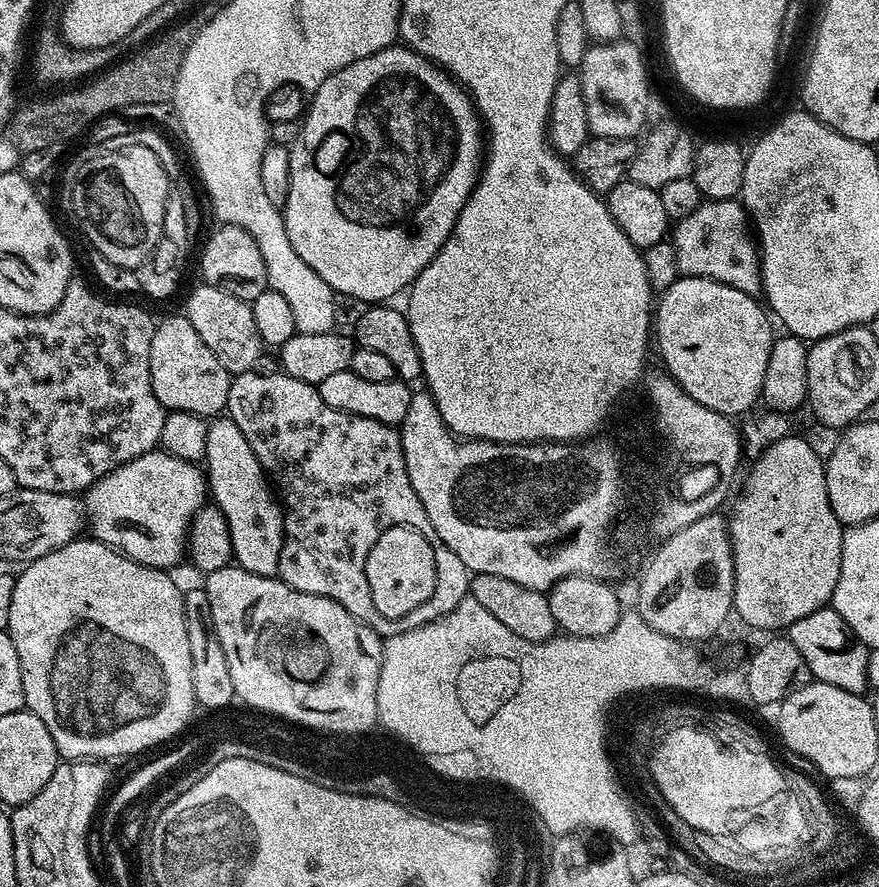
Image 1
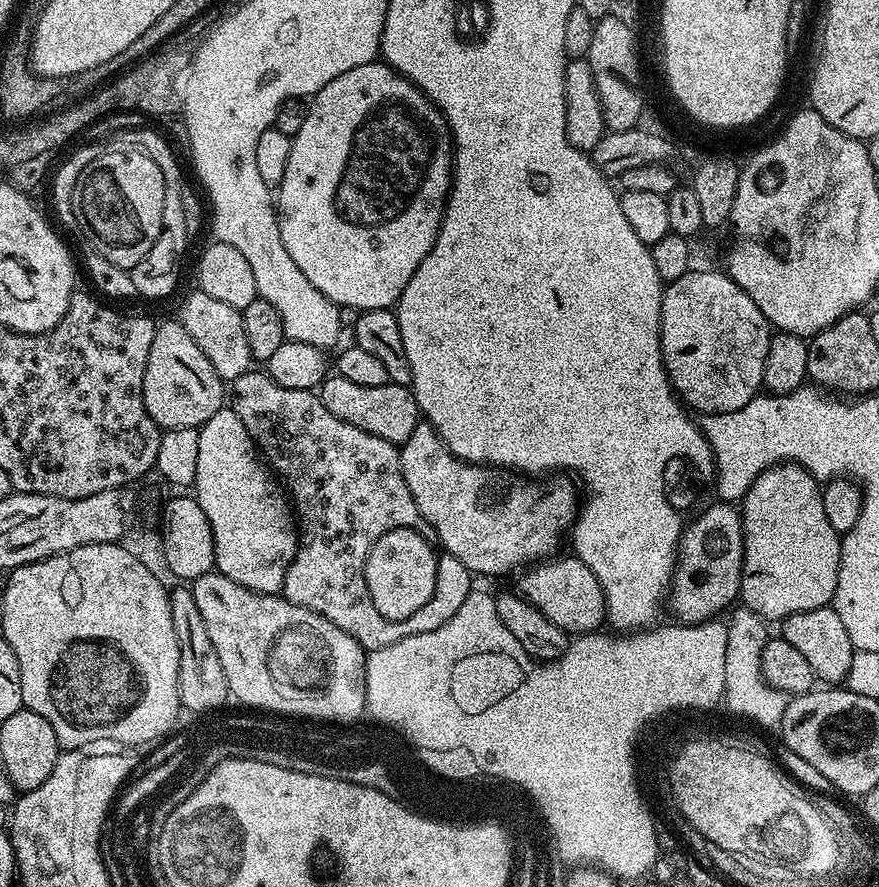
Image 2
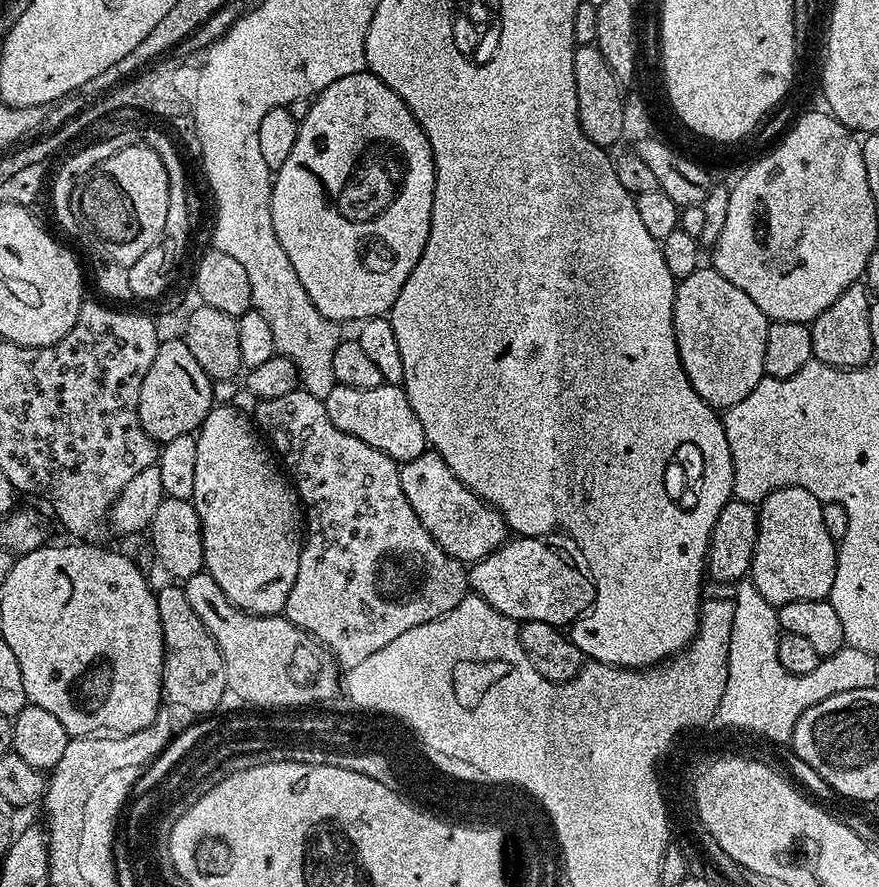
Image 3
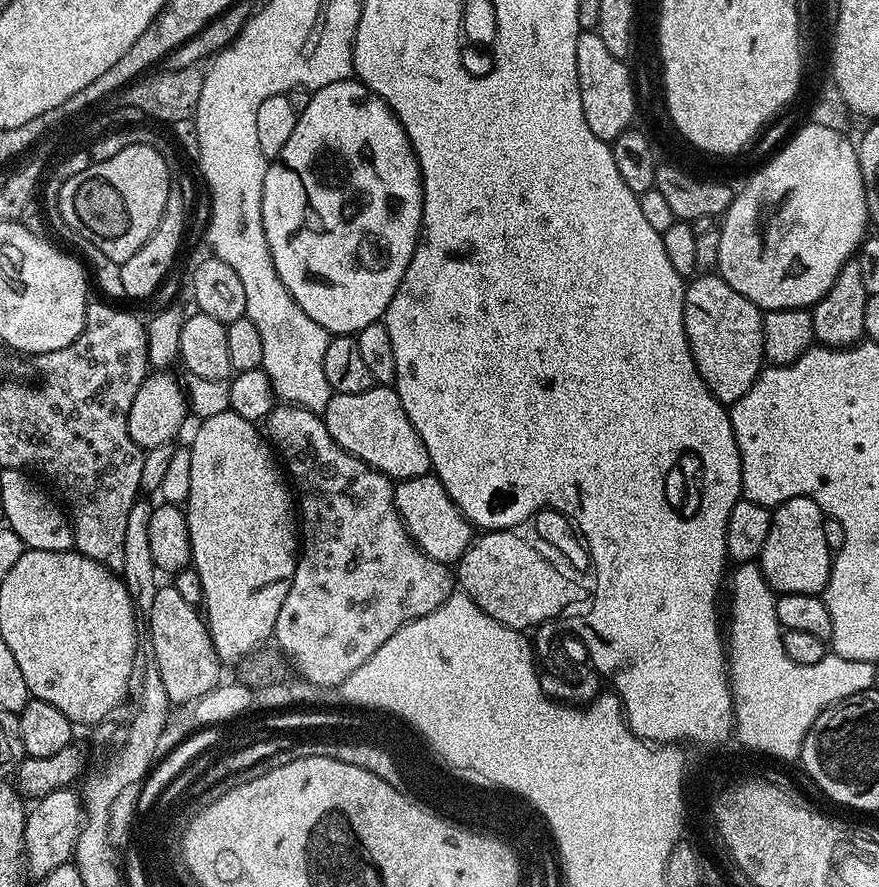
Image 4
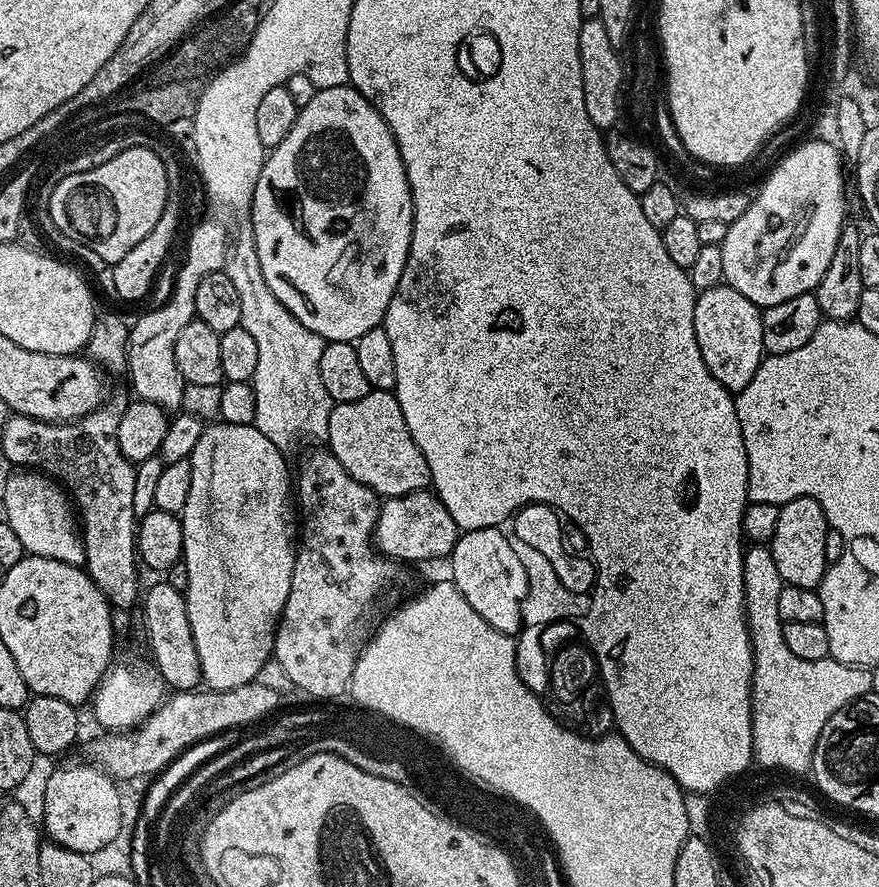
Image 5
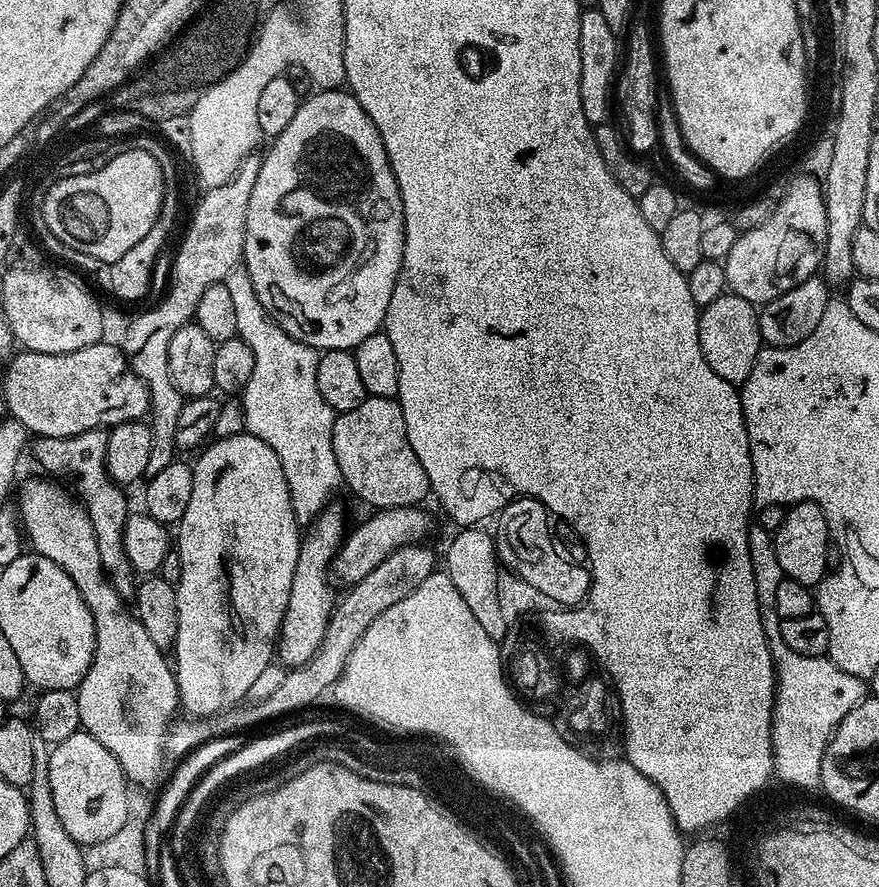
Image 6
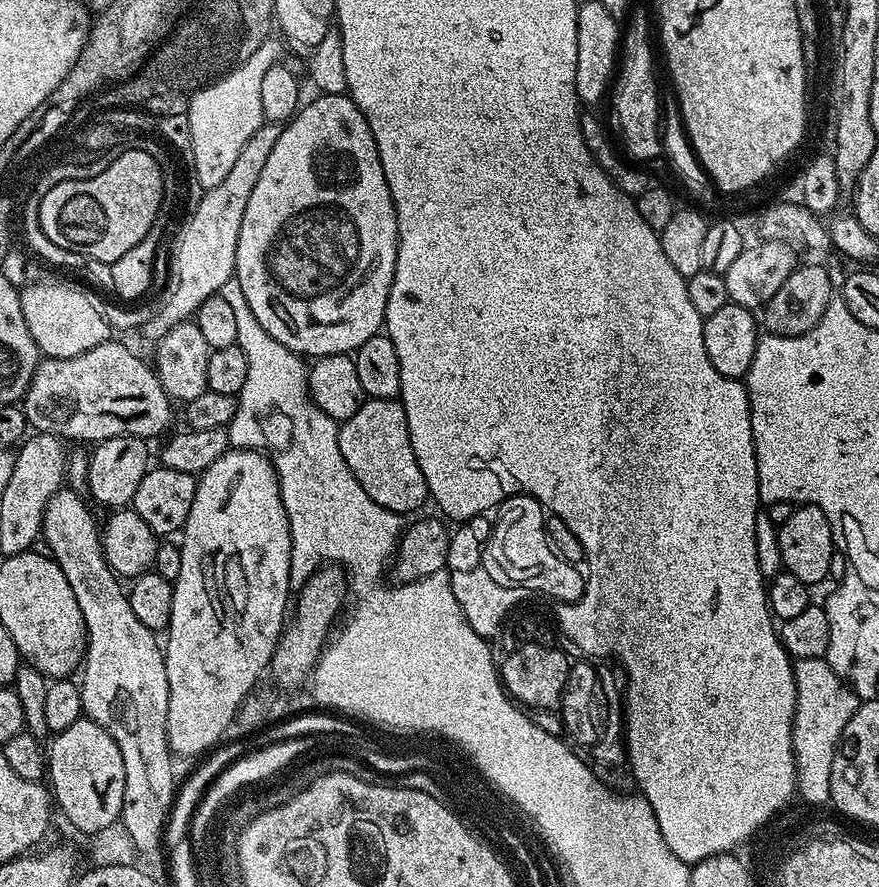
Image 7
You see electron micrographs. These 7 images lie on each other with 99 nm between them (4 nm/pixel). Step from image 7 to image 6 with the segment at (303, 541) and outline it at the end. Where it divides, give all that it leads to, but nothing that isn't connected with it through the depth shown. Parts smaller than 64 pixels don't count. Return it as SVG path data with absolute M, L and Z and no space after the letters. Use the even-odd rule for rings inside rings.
M265 319L264 352L262 348L258 374L252 376L250 382L246 382L242 393L245 429L254 438L262 438L262 442L266 442L266 446L270 446L274 454L278 454L278 462L282 462L282 474L286 474L286 486L290 490L296 523L301 526L311 524L316 519L316 515L328 507L335 497L332 495L338 490L341 491L342 488L338 458L334 458L334 438L332 437L337 413L333 412L326 398L318 394L316 371L319 361L317 349L290 338L290 334L283 332L272 319Z

